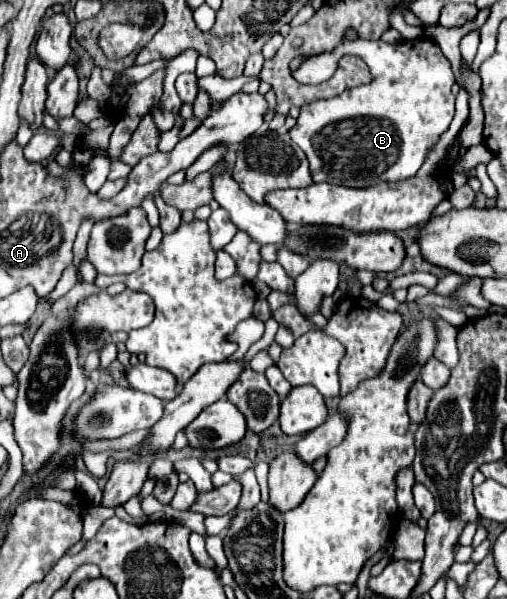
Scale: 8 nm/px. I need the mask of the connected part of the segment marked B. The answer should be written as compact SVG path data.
M426 36L400 40L400 44L356 40L340 42L334 50L308 58L292 74L300 84L326 82L336 72L342 54L364 58L372 72L372 82L300 108L290 138L306 152L314 182L366 188L378 182L402 182L416 176L428 152L454 118L454 74L448 58Z

